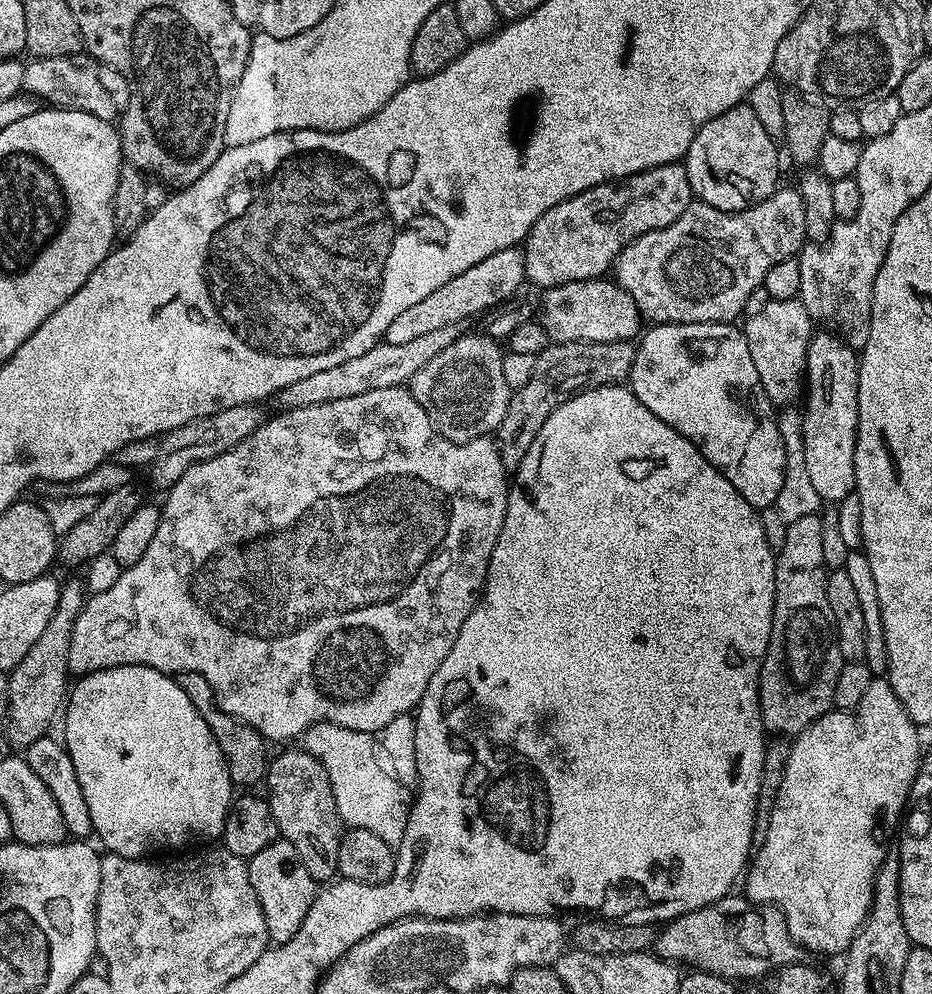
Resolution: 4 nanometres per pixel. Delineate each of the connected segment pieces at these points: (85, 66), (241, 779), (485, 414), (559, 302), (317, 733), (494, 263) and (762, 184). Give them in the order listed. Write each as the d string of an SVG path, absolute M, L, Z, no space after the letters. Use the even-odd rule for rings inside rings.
M87 54L63 56L62 58L42 58L37 56L27 61L24 70L23 91L36 97L45 105L54 108L69 108L86 114L94 114L94 118L115 121L118 110L114 102L106 95L106 90L98 78L100 64Z
M182 672L179 673L178 679L186 698L190 698L190 702L194 702L194 710L198 710L198 714L202 714L202 718L206 718L206 726L210 726L210 734L214 734L224 755L224 761L228 764L228 773L233 785L256 784L259 780L261 783L268 775L270 763L269 745L264 737L258 730L254 730L240 720L235 720L233 716L221 710L210 682L206 682L206 678L201 672Z
M465 334L450 342L438 358L426 362L410 381L410 391L418 406L426 410L438 431L455 444L469 444L479 436L491 437L499 429L502 418L506 418L514 391L506 386L502 374L504 352L501 345L489 336L472 335Z
M599 277L584 279L545 291L538 319L553 343L631 341L641 333L639 308L619 284L607 280Z
M408 714L394 718L394 722L377 732L359 732L337 724L315 724L306 729L302 747L326 766L338 814L348 828L370 830L382 842L400 845L417 789L415 729L416 721Z
M519 247L490 254L490 258L482 258L478 266L470 266L470 270L462 270L462 274L450 278L450 282L438 286L434 294L426 294L422 302L414 302L414 306L402 310L402 314L398 314L394 322L390 322L383 343L414 342L414 338L432 333L433 330L439 330L442 326L450 326L452 322L471 321L472 316L479 317L481 314L487 314L513 299L519 293L516 291L519 290L520 283L523 285L525 280L524 254Z
M747 102L726 110L726 114L718 114L718 118L710 118L694 134L686 157L693 197L723 212L741 212L770 198L781 183L776 148L777 141L766 134Z

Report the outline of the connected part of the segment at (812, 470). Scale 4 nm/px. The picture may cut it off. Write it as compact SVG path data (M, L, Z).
M827 330L817 331L806 350L806 399L803 401L804 408L802 407L802 446L806 454L806 470L810 474L814 490L818 490L820 499L824 502L838 502L856 491L854 450L858 430L859 385L860 361L857 349L842 342Z

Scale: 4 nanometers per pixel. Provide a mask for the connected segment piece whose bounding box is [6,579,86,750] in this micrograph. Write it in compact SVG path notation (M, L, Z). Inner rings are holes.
M64 580L58 594L58 606L54 606L54 614L42 630L42 638L30 646L30 654L18 662L18 666L7 673L8 677L8 740L13 749L26 750L34 741L49 735L48 727L52 719L59 717L66 693L70 688L70 673L68 670L68 655L70 654L70 638L72 626L76 623L78 614L84 609L86 591L76 580Z

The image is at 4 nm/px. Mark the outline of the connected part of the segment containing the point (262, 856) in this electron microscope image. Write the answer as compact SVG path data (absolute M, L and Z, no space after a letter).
M277 838L273 844L266 846L266 850L258 850L247 865L250 886L254 886L254 894L258 894L258 902L266 918L269 941L273 945L290 942L290 938L298 934L302 922L306 922L306 914L310 914L310 906L318 891L317 880L310 878L310 870L306 870L298 850L283 838Z

